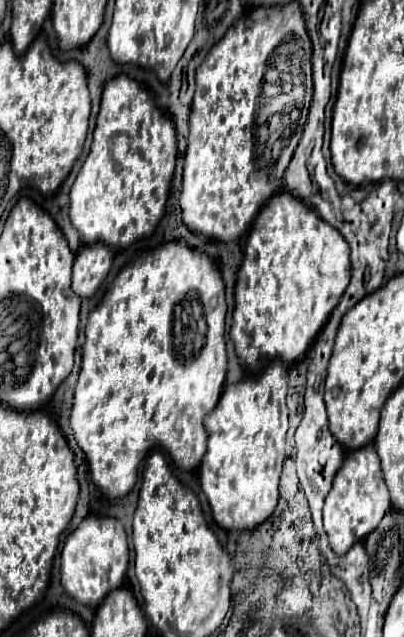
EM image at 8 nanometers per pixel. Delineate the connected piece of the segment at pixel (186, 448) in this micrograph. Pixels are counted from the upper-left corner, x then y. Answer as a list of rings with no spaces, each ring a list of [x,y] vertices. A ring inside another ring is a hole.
[[[167,241],[147,253],[143,253],[141,257],[133,259],[131,263],[127,263],[119,275],[115,277],[115,281],[111,283],[111,287],[107,289],[107,293],[103,295],[101,307],[95,307],[89,313],[87,319],[87,327],[85,327],[85,345],[83,345],[83,363],[81,363],[81,373],[75,385],[75,399],[73,399],[73,409],[71,409],[71,429],[75,433],[75,439],[79,443],[79,447],[83,449],[87,463],[89,463],[89,473],[93,483],[109,497],[109,499],[117,499],[117,497],[125,497],[135,481],[137,481],[137,469],[141,459],[147,455],[147,451],[153,445],[163,445],[171,459],[175,461],[175,465],[183,471],[187,469],[195,469],[201,463],[201,457],[205,455],[205,443],[207,443],[207,431],[203,427],[203,419],[205,415],[209,415],[221,395],[223,383],[225,383],[225,371],[227,371],[227,353],[225,353],[225,285],[221,279],[221,273],[217,269],[217,265],[201,251],[187,247],[181,241]]]

